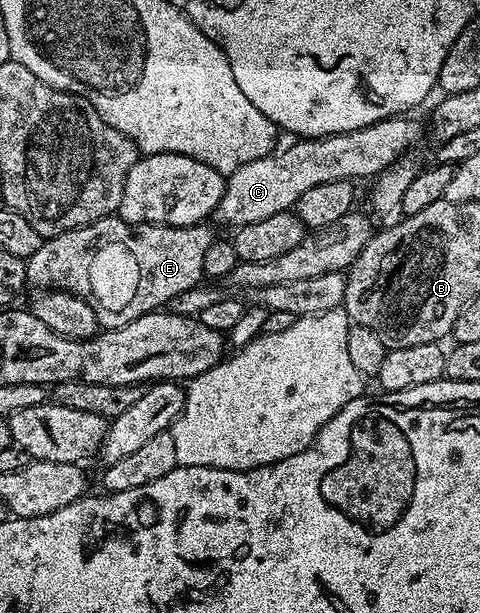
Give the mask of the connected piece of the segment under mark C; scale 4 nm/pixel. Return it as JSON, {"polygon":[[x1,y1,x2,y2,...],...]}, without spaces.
{"polygon":[[395,116,349,134,299,139,287,149,280,148,264,158,239,166,226,178,225,193,215,209,214,220,238,229,271,217,273,213,290,210,303,193,315,186,333,181,374,178,398,162,408,152,406,150,422,137,423,131,425,135,424,124,422,127,411,118,415,117]]}

